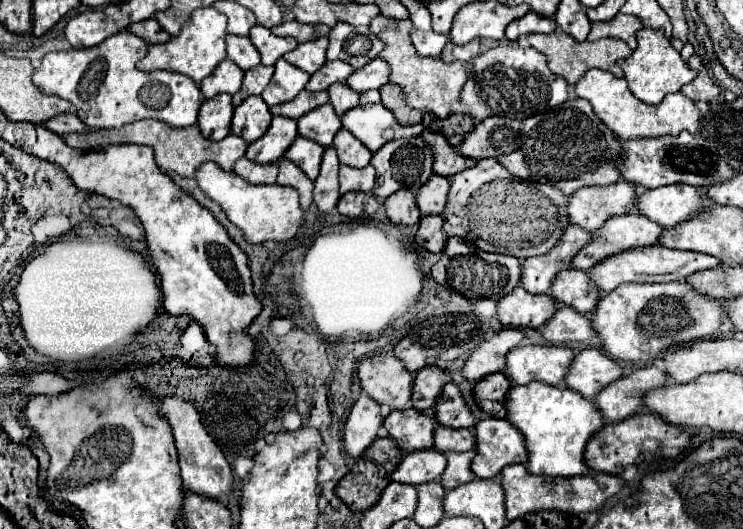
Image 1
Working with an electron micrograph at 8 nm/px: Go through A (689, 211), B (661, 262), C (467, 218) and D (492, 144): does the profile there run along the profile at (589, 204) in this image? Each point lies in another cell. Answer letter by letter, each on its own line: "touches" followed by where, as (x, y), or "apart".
A: touches (637, 200)
B: apart
C: touches (565, 211)
D: touches (595, 186)

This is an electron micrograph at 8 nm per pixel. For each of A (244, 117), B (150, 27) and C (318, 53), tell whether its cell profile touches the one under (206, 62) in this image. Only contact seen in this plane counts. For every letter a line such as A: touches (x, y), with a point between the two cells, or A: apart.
A: apart
B: touches (161, 42)
C: apart

